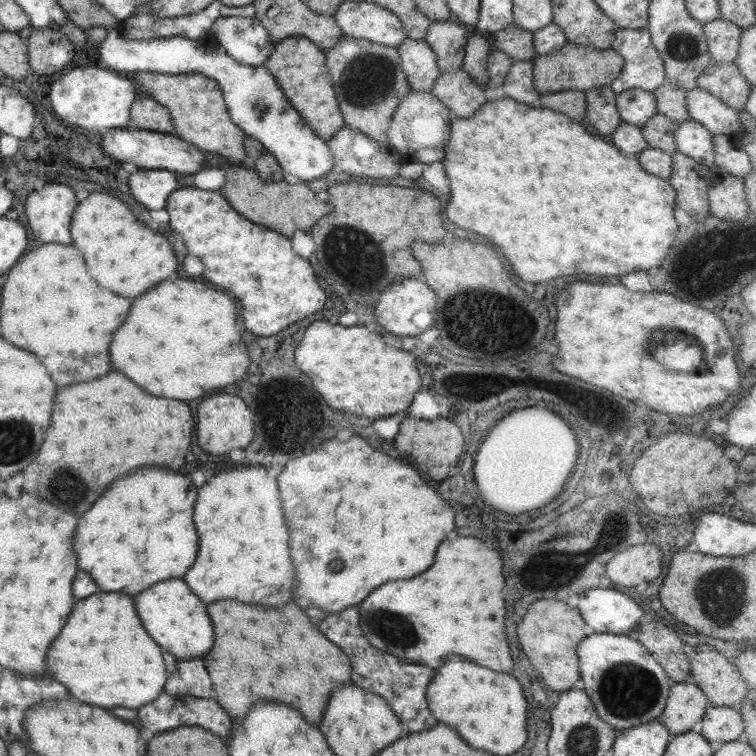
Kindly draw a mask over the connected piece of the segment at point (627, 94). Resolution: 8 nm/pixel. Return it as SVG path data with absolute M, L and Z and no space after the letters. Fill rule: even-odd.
M629 89L615 97L619 118L627 124L641 126L656 113L656 102L652 93Z

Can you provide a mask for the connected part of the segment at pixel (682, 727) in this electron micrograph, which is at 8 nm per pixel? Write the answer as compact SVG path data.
M675 684L669 688L664 710L657 720L665 725L670 735L677 736L701 721L708 706L707 697L697 685Z

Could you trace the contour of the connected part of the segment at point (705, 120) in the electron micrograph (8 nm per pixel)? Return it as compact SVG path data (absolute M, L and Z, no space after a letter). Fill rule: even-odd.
M699 88L686 92L686 108L695 122L712 135L733 135L739 132L738 111L723 104L716 96Z

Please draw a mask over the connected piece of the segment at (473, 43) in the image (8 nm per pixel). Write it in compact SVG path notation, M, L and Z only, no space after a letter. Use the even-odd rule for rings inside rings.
M481 34L470 36L464 46L461 70L482 89L487 88L486 62L489 52L485 36Z

